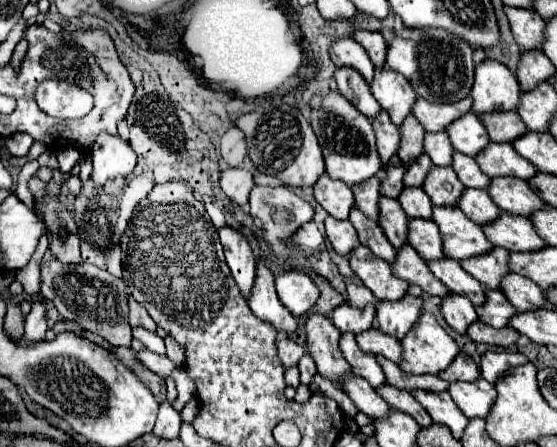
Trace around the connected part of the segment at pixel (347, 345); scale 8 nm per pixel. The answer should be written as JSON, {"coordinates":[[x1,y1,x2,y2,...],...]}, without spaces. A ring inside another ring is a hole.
{"coordinates":[[343,334,339,340,339,346,345,360,351,364,351,370,355,376,365,378,373,388,379,388,385,384,385,376,379,362,373,360,373,356,367,356,365,352,359,350,353,334]]}

